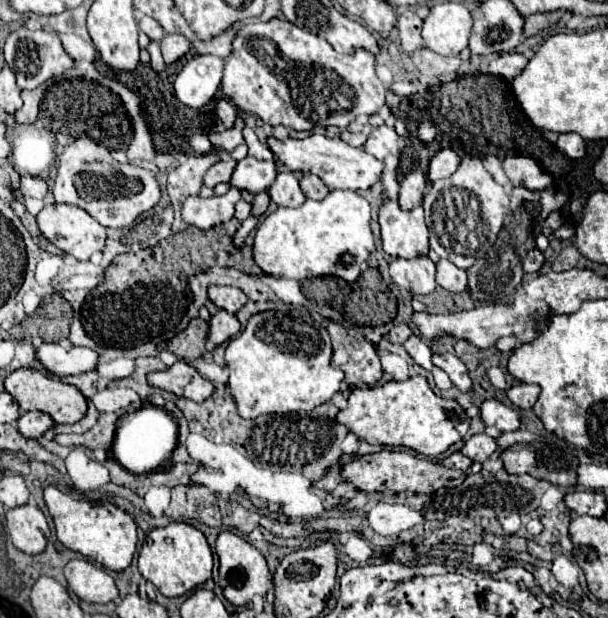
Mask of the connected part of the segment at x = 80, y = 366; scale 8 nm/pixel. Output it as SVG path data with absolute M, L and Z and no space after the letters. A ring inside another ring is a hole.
M46 343L36 351L36 357L54 375L78 375L98 367L98 353L88 347L76 347L72 343Z

